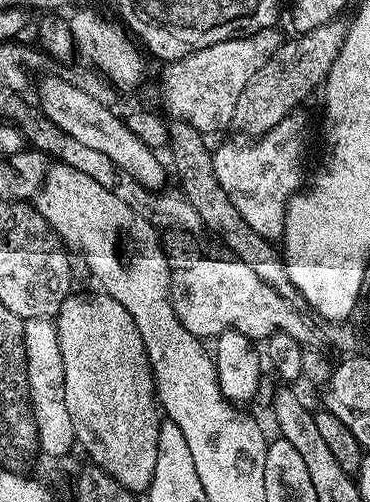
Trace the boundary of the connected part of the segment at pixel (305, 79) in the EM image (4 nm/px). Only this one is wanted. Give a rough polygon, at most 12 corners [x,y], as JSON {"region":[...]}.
{"region":[[339,17],[287,38],[236,101],[243,136],[268,133],[325,84]]}

